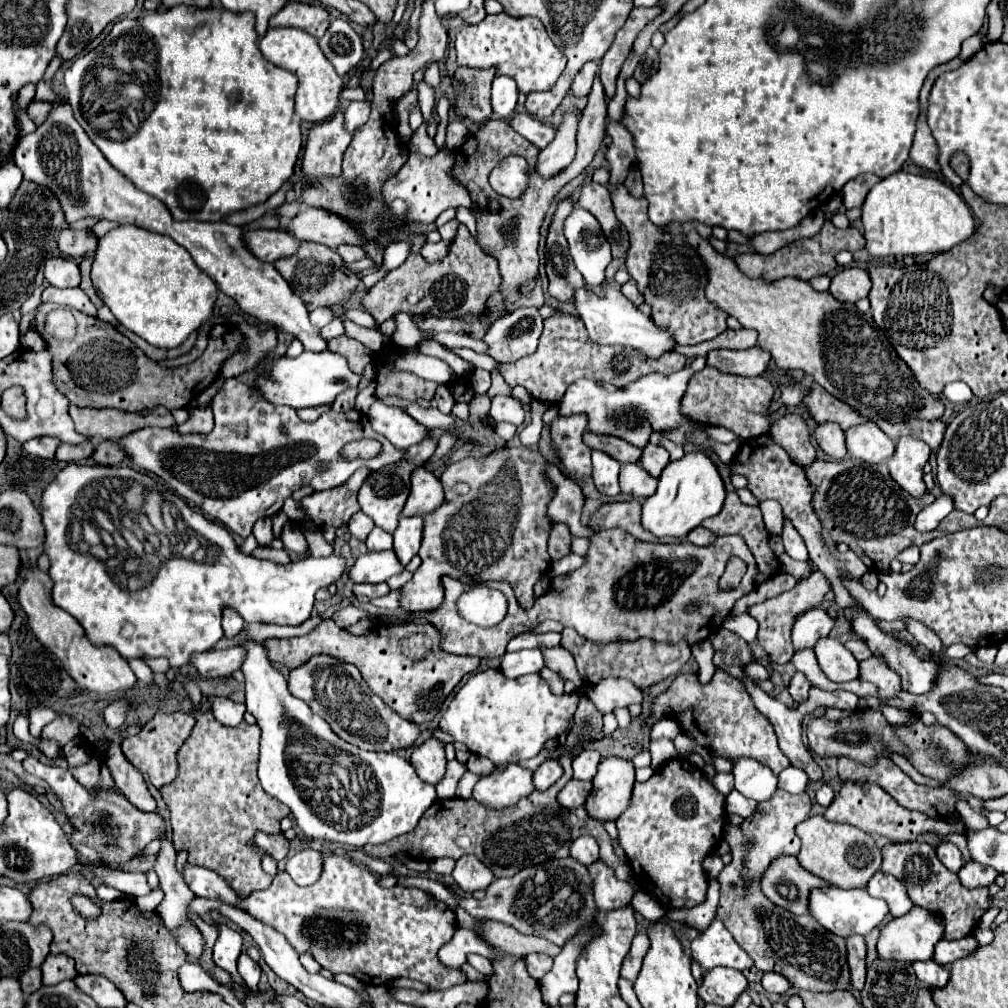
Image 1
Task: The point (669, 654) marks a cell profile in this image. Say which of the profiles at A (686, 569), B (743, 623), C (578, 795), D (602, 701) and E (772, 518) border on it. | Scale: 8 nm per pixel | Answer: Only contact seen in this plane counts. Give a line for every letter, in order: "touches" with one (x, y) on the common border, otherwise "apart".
A: touches (625, 640)
B: apart
C: apart
D: touches (617, 677)
E: apart

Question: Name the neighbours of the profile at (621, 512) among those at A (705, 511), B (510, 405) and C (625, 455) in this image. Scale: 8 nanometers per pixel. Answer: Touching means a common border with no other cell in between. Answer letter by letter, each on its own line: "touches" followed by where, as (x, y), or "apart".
A: touches (650, 530)
B: apart
C: apart

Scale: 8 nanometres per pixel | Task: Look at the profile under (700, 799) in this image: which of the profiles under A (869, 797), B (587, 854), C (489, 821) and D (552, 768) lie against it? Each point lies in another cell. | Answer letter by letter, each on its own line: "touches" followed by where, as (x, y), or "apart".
A: apart
B: apart
C: touches (629, 867)
D: apart

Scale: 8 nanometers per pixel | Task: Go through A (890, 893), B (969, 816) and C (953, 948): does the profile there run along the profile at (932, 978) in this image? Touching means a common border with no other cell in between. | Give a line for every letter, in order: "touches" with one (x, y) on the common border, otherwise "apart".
A: apart
B: apart
C: touches (939, 963)

